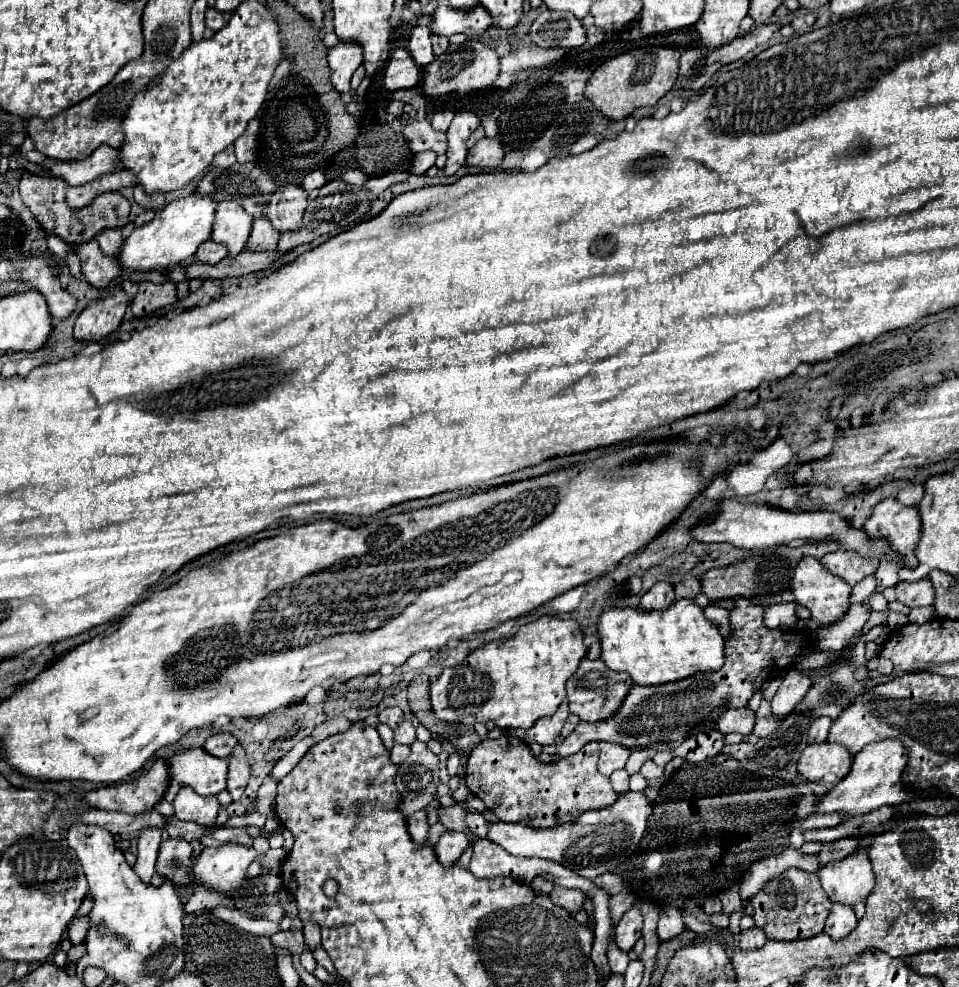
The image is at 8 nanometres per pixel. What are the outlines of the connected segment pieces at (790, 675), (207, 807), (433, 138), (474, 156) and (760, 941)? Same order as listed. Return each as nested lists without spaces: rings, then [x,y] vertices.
[[[790,669],[786,673],[786,677],[782,679],[782,685],[776,693],[776,697],[772,699],[772,709],[774,709],[774,717],[782,719],[786,717],[794,705],[798,705],[798,701],[808,693],[810,689],[810,679],[806,679],[798,669]]]
[[[182,787],[174,799],[174,815],[182,821],[194,821],[202,827],[214,827],[220,811],[216,797],[202,797],[190,787]]]
[[[414,123],[416,127],[410,127],[408,129],[408,145],[414,153],[418,151],[426,151],[426,149],[432,149],[434,153],[444,153],[446,151],[446,133],[440,133],[440,131],[434,131],[430,125],[426,123]]]
[[[480,139],[470,151],[468,151],[468,159],[466,165],[470,167],[480,167],[484,171],[494,171],[496,167],[500,167],[504,157],[504,149],[500,145],[498,139]]]
[[[752,927],[752,929],[746,929],[740,933],[738,945],[740,945],[740,949],[758,949],[766,943],[766,939],[768,937],[766,937],[766,933],[762,933],[762,929]]]

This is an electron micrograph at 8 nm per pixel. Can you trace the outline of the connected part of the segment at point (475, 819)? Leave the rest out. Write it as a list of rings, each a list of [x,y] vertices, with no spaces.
[[[470,811],[466,817],[466,825],[470,827],[472,833],[476,833],[478,837],[486,837],[486,829],[488,829],[488,821],[482,813],[478,811]]]

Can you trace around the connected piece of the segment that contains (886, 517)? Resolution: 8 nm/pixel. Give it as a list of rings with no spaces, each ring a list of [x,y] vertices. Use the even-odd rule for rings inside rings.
[[[884,499],[872,507],[872,515],[864,521],[870,537],[886,537],[902,555],[906,567],[916,567],[914,547],[920,539],[920,515],[914,507],[904,507],[898,499]]]

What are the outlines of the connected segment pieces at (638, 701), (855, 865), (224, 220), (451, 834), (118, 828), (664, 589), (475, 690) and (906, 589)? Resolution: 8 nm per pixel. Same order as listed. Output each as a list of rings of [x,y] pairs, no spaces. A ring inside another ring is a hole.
[[[734,599],[734,607],[730,609],[730,637],[726,639],[726,661],[722,665],[722,669],[718,671],[706,671],[706,673],[696,673],[694,677],[686,677],[682,681],[674,681],[674,683],[666,683],[666,685],[632,685],[630,693],[624,697],[622,705],[618,707],[618,713],[614,713],[614,717],[608,717],[606,721],[598,721],[598,723],[586,723],[580,721],[576,725],[576,729],[564,739],[564,743],[558,745],[558,755],[568,757],[574,755],[576,751],[580,751],[586,743],[590,741],[606,741],[606,743],[616,743],[616,745],[624,745],[630,747],[632,751],[638,749],[650,749],[658,743],[670,743],[670,745],[678,745],[682,741],[682,737],[686,733],[690,733],[690,729],[704,721],[710,713],[714,711],[726,711],[726,709],[742,709],[748,705],[750,697],[754,695],[754,691],[758,691],[772,675],[784,675],[794,661],[808,649],[812,649],[810,637],[808,635],[800,635],[794,631],[780,631],[780,629],[770,629],[764,625],[764,607],[752,605],[746,599]]]
[[[864,849],[852,853],[850,857],[844,857],[842,861],[834,861],[834,865],[824,865],[818,869],[818,879],[822,889],[826,891],[826,895],[830,897],[830,901],[838,901],[844,905],[854,905],[858,901],[864,901],[872,887],[874,887],[874,873],[872,873],[872,865],[868,859],[868,853]]]
[[[218,207],[216,209],[212,239],[224,243],[232,257],[244,249],[250,229],[252,229],[252,217],[242,207],[236,207],[236,209]]]
[[[446,831],[438,843],[434,845],[434,851],[436,851],[436,857],[438,861],[444,865],[444,867],[452,867],[458,857],[464,853],[464,849],[468,847],[468,839],[464,833],[456,833],[456,831]]]
[[[90,809],[82,815],[84,823],[92,823],[98,827],[106,827],[112,835],[128,835],[136,833],[146,827],[164,827],[164,817],[156,813],[154,809],[142,815],[130,815],[130,813],[114,813],[114,811],[100,811],[100,809]]]
[[[658,581],[640,601],[640,609],[650,611],[650,609],[666,609],[668,605],[674,603],[674,585],[668,581]]]
[[[544,615],[528,625],[522,625],[514,637],[486,643],[474,649],[460,665],[444,669],[442,675],[430,685],[432,711],[440,721],[464,723],[468,727],[474,723],[494,721],[500,729],[528,729],[536,719],[554,713],[566,697],[566,681],[574,675],[580,659],[586,655],[582,639],[580,625],[574,619],[556,619],[552,615]]]
[[[928,577],[920,579],[920,581],[914,581],[914,583],[900,581],[894,589],[896,589],[898,601],[908,605],[908,607],[928,607],[934,601],[932,581]]]

